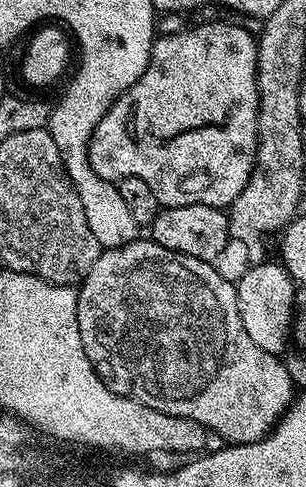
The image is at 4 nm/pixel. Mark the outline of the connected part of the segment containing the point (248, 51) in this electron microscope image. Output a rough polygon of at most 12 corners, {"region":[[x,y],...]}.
{"region":[[160,35],[87,153],[163,208],[230,209],[255,165],[258,49]]}

